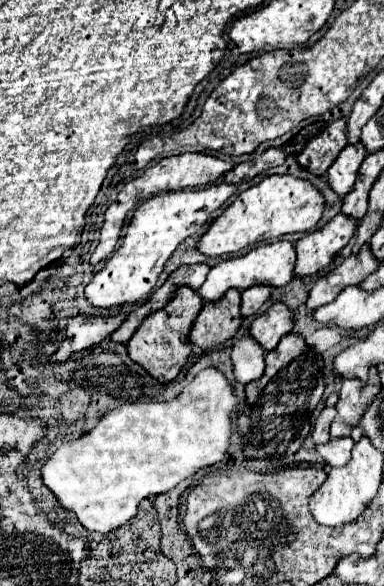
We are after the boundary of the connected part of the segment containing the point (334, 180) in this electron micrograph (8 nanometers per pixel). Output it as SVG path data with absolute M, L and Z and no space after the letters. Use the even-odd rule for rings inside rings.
M360 141L356 145L346 145L340 151L340 155L336 157L336 161L332 163L332 167L328 169L326 175L328 175L330 187L340 197L344 197L352 189L358 169L360 169L360 163L364 161L366 155L368 155L368 151L364 149L364 145L360 145Z

